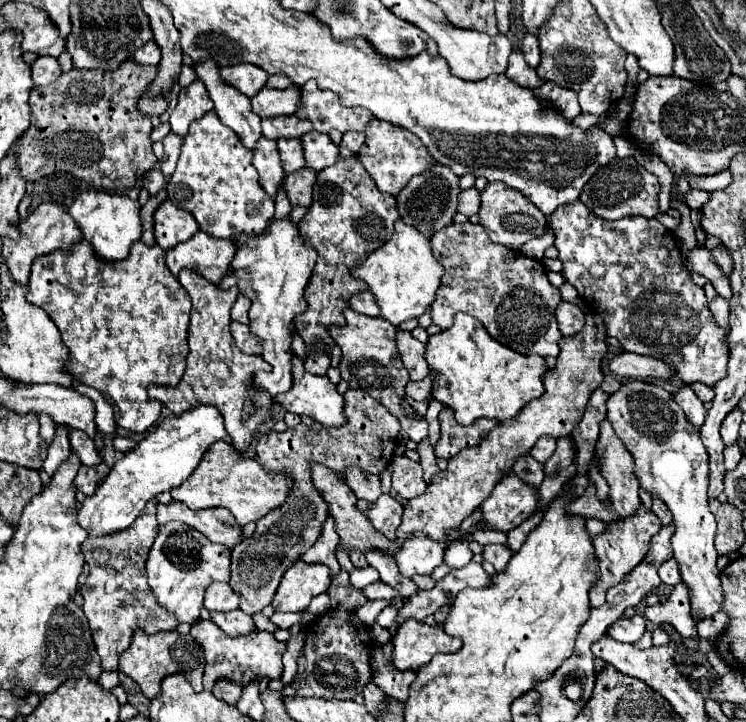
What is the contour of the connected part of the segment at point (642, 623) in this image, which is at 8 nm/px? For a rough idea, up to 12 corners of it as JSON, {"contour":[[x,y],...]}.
{"contour":[[643,615],[621,617],[609,627],[619,643],[635,643],[647,629]]}

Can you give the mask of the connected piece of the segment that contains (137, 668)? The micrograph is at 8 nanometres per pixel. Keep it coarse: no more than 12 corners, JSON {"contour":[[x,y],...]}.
{"contour":[[135,631],[119,657],[149,699],[163,677],[187,675],[201,685],[201,647],[189,635]]}

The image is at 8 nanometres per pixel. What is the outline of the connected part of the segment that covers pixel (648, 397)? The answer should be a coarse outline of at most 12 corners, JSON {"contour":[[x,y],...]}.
{"contour":[[671,393],[607,401],[641,489],[673,513],[691,615],[721,609],[709,457]]}

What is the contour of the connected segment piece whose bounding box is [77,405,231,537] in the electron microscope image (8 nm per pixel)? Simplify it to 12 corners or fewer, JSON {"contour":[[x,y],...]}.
{"contour":[[211,405],[163,417],[85,497],[89,537],[131,527],[207,447],[231,443]]}

